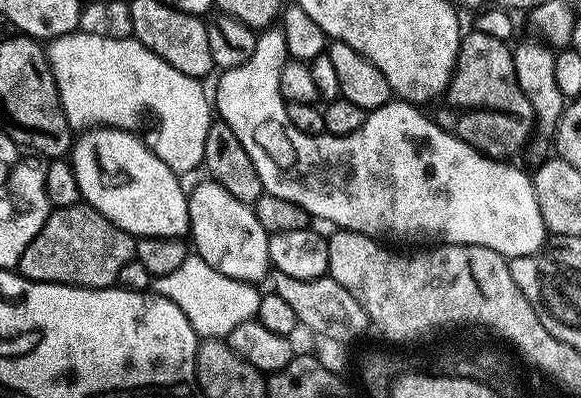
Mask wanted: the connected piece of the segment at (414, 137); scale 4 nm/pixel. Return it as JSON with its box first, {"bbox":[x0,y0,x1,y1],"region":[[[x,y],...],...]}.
{"bbox":[215,26,547,256],"region":[[[270,26],[258,35],[255,42],[255,50],[251,53],[251,58],[243,62],[243,66],[224,69],[217,80],[217,96],[215,92],[215,112],[216,115],[231,130],[235,130],[235,138],[243,142],[243,150],[251,154],[251,162],[255,162],[255,171],[259,173],[259,182],[262,189],[268,195],[275,198],[287,198],[287,202],[295,202],[303,206],[303,210],[309,212],[310,217],[326,220],[333,224],[334,229],[347,232],[361,232],[364,236],[374,238],[384,238],[389,240],[425,240],[421,242],[440,242],[443,244],[478,244],[484,248],[495,250],[500,256],[535,256],[544,249],[547,243],[547,233],[543,214],[539,214],[539,202],[535,202],[535,190],[530,175],[519,168],[513,166],[511,162],[491,159],[481,152],[471,147],[469,143],[463,142],[458,136],[451,135],[447,130],[440,128],[436,119],[432,115],[424,116],[422,109],[416,104],[409,104],[405,100],[396,98],[390,99],[388,104],[366,115],[363,126],[355,130],[355,134],[346,136],[331,136],[322,134],[320,136],[308,136],[295,126],[291,126],[291,118],[287,118],[286,99],[281,94],[281,71],[285,61],[289,59],[287,50],[287,38],[283,38],[280,27]]]}

